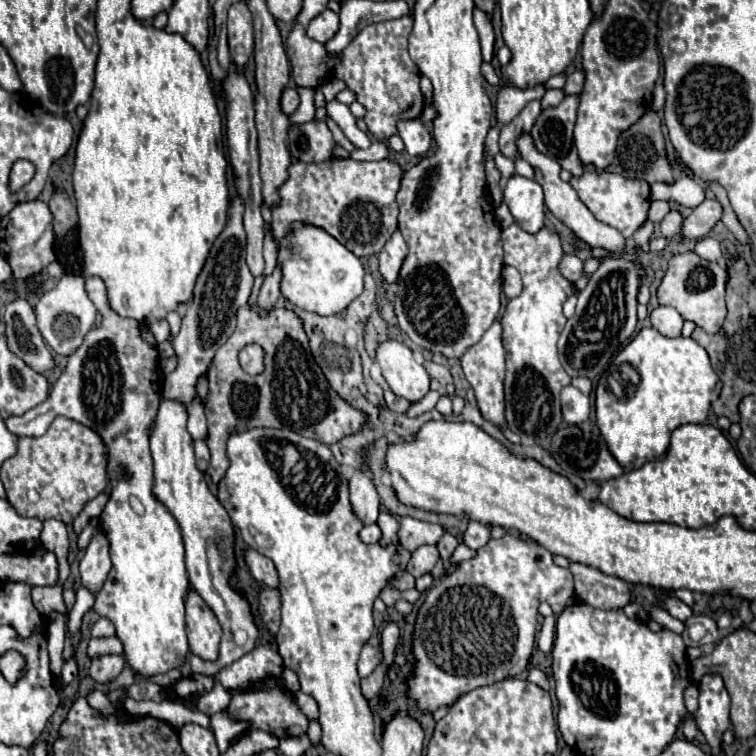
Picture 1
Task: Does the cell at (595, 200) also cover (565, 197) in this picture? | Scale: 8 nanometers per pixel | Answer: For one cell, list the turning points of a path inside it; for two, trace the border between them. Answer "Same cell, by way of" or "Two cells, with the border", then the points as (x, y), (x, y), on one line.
Two cells, with the border (569, 182), (578, 193), (578, 198), (592, 212), (594, 218), (615, 228), (625, 238)

